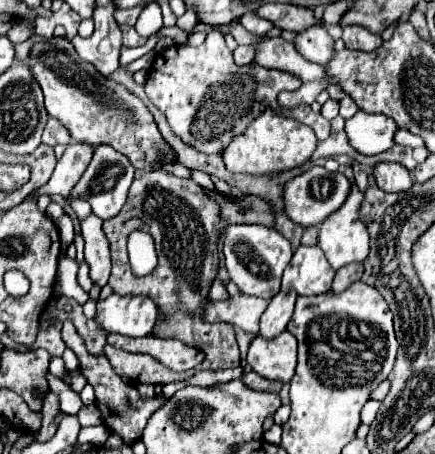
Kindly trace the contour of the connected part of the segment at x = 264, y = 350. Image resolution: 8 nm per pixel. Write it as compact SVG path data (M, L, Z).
M287 330L271 340L261 334L255 336L247 352L247 364L269 380L289 382L297 366L297 338Z

